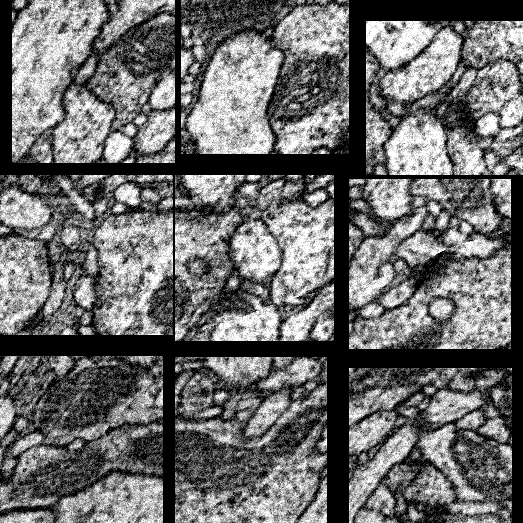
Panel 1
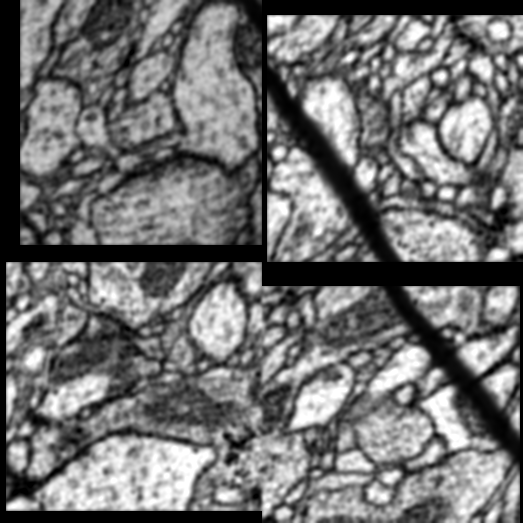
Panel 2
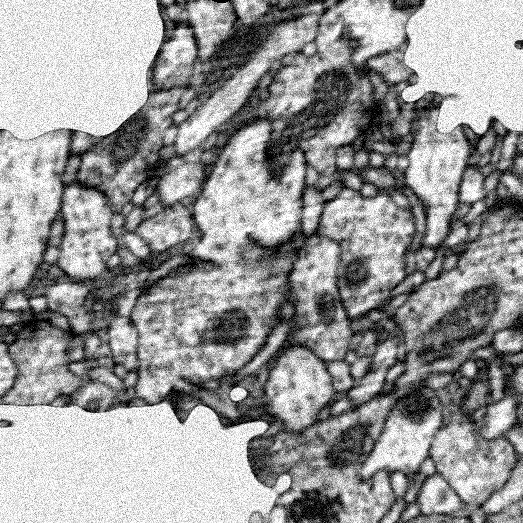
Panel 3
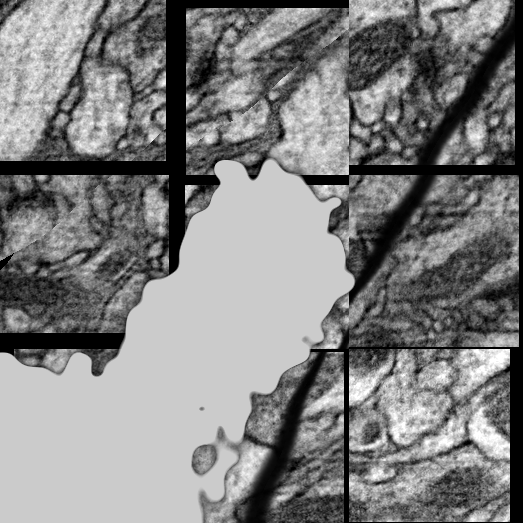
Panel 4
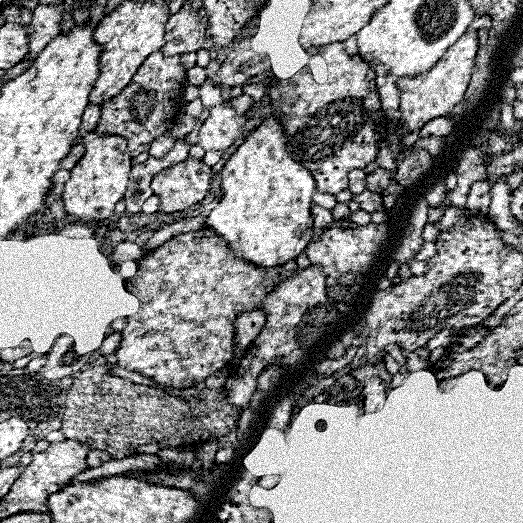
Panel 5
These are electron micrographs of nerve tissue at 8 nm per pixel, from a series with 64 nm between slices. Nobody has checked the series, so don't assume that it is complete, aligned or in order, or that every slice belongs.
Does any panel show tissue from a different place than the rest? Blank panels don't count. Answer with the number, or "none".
none

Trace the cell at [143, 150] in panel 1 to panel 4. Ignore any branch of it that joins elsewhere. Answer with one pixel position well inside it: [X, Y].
[240, 92]

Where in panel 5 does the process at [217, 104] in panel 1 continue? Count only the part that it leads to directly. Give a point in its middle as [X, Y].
[266, 209]

